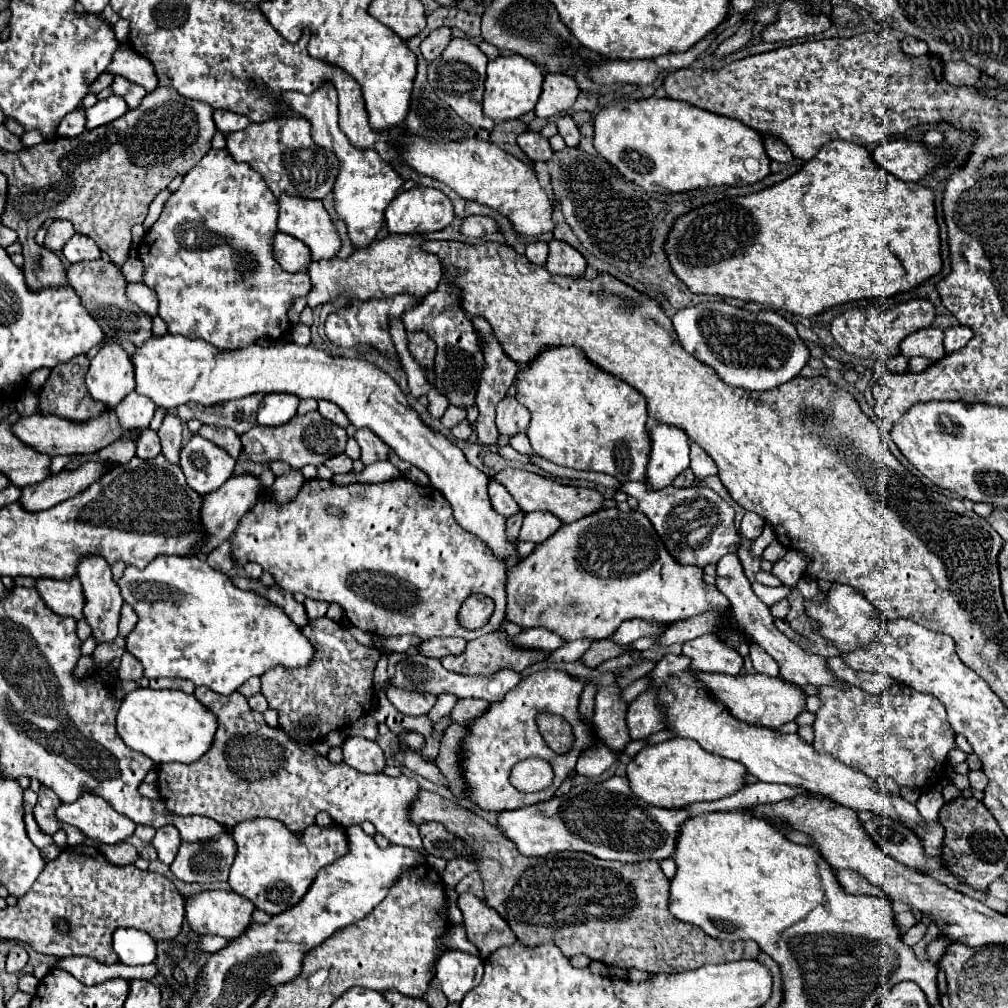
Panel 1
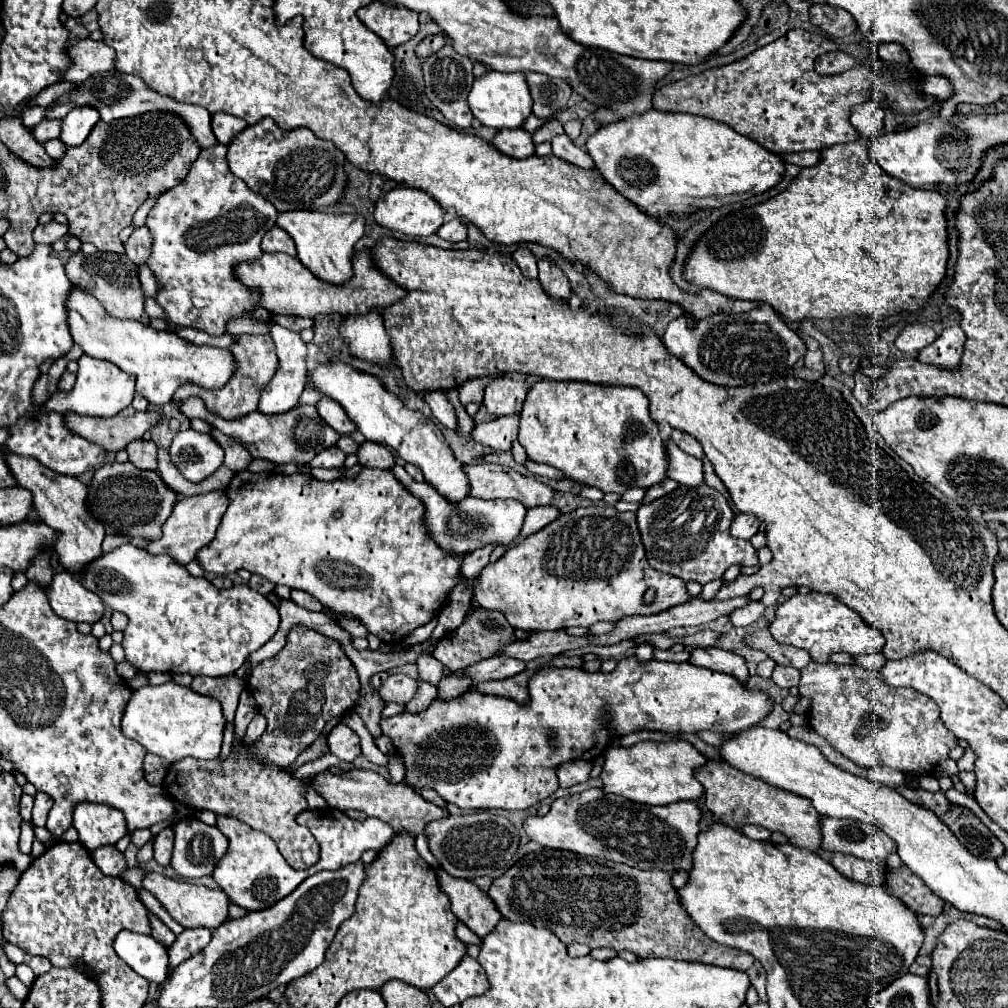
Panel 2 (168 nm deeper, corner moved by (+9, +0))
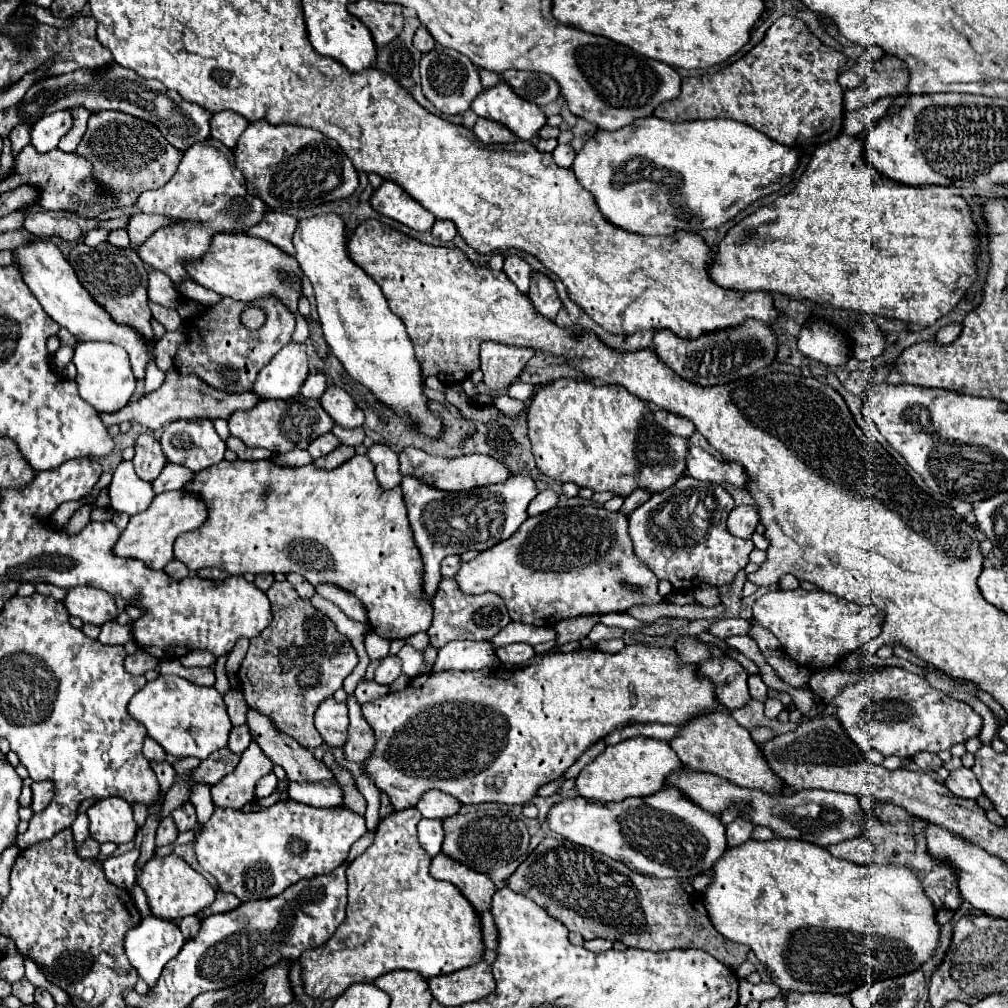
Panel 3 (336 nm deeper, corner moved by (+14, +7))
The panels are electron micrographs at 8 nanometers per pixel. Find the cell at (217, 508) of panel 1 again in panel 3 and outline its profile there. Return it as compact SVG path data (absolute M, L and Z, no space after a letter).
M182 490L156 494L152 504L140 512L130 516L126 530L120 534L112 552L120 558L136 558L144 562L150 570L162 570L172 560L172 546L178 534L190 532L198 528L206 520L206 504L196 494L184 494Z

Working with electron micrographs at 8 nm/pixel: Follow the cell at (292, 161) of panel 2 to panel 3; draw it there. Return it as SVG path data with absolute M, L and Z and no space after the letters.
M252 122L240 136L234 156L236 156L236 166L244 172L246 190L252 196L262 198L270 210L288 212L296 218L312 216L312 212L320 210L320 204L346 198L358 188L358 174L346 152L336 142L322 136L318 130L304 128L298 124L270 126L268 122Z

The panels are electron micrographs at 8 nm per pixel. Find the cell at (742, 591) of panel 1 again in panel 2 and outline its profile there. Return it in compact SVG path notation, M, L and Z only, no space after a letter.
M777 665L773 669L773 681L779 685L779 687L795 687L797 681L799 681L799 671L795 667L783 667L783 665Z

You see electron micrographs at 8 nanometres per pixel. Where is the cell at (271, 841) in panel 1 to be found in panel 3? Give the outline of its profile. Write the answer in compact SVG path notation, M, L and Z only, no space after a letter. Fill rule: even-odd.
M278 800L274 806L264 808L260 812L244 814L240 810L232 808L216 808L210 820L200 828L194 850L198 856L200 866L210 872L222 892L232 892L242 902L256 902L256 900L268 900L278 894L282 894L286 888L296 884L304 878L314 878L320 874L330 874L334 868L338 868L342 862L346 862L350 846L366 834L364 816L340 806L340 808L310 808L306 804L294 802L294 800ZM290 840L300 840L306 846L306 852L302 856L290 854L288 844Z

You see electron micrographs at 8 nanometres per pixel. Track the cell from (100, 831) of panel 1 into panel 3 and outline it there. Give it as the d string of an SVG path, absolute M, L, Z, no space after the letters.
M118 796L102 798L90 810L90 834L96 842L126 844L134 840L138 824L132 818L132 806Z

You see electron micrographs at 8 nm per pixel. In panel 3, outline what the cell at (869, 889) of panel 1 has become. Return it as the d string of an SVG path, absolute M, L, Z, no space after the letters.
M856 836L844 842L838 842L834 846L828 848L832 856L856 862L856 864L870 864L872 862L872 854L874 854L874 846L868 838L864 836Z

